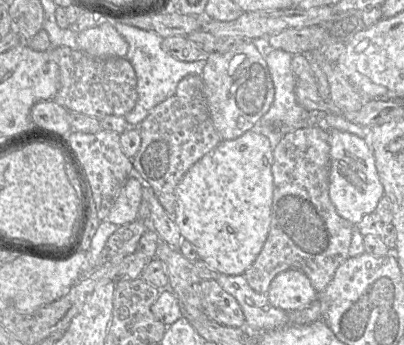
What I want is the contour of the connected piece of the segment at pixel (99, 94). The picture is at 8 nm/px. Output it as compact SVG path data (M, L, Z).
M67 46L52 47L49 52L59 67L59 89L53 100L68 112L101 120L108 115L125 117L134 109L138 100L137 76L126 58L96 59Z

